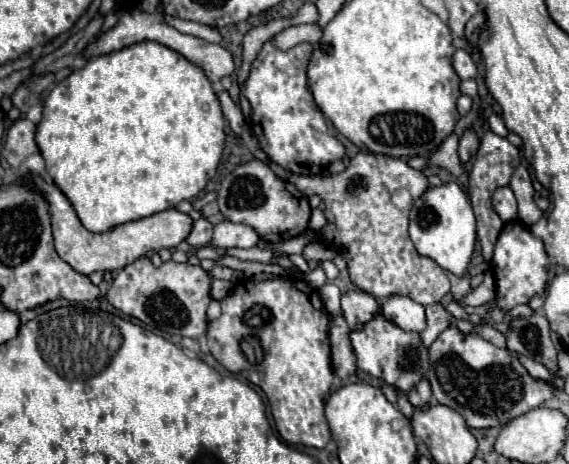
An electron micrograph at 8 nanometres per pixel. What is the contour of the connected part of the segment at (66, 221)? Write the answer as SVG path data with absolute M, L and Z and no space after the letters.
M28 174L18 178L20 184L30 184L40 196L46 198L48 206L50 206L50 218L52 218L52 230L54 230L54 244L56 244L56 252L60 258L64 258L64 262L68 262L76 272L80 274L92 274L92 272L108 272L108 270L122 270L124 266L132 264L136 258L146 256L148 252L156 252L160 248L174 248L178 246L188 232L192 230L192 220L188 214L182 214L174 208L152 214L148 218L140 218L134 222L126 222L120 226L114 226L112 230L106 232L90 232L86 230L72 204L68 202L68 198L62 196L62 192L58 190L56 184L48 184L42 176L38 174Z

